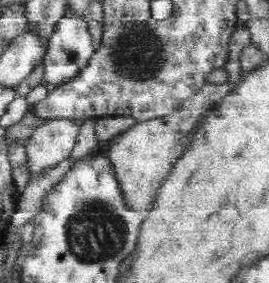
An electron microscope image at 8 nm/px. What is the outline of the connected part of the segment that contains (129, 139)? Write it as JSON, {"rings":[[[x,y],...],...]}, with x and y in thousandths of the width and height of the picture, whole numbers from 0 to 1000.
{"rings":[[[888,92],[859,120],[851,138],[851,180],[825,237],[844,251],[836,293],[784,293],[755,300],[721,336],[688,350],[677,371],[643,403],[613,406],[539,431],[513,431],[465,470],[424,491],[424,509],[405,527],[405,565],[420,572],[446,657],[476,721],[509,742],[554,742],[565,731],[576,682],[639,597],[651,569],[688,544],[710,498],[717,456],[740,442],[755,410],[822,350],[836,346],[870,311],[896,293],[911,254],[892,226],[892,194],[914,166],[937,159],[937,131],[918,95]]]}

